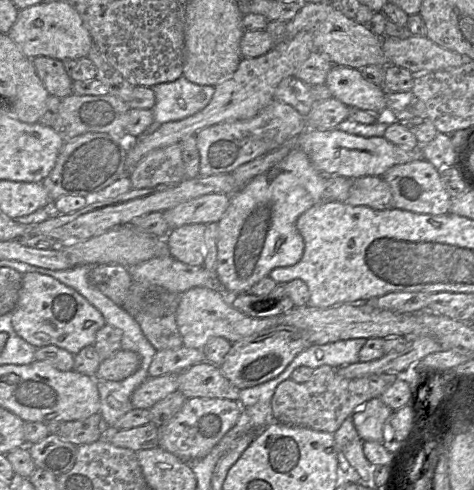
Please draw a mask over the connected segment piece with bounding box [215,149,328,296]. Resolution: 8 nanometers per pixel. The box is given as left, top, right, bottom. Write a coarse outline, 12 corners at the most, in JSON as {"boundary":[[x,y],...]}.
{"boundary":[[302,150],[231,195],[215,272],[227,295],[295,265],[326,176]]}

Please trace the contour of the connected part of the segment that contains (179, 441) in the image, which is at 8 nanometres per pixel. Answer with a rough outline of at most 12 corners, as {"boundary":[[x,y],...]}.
{"boundary":[[189,398],[159,425],[158,447],[189,462],[205,457],[242,406]]}

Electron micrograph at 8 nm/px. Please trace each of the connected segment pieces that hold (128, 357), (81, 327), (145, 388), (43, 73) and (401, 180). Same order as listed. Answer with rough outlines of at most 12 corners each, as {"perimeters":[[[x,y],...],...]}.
{"perimeters":[[[120,350],[101,361],[97,380],[121,381],[140,367],[140,356]],[[23,274],[11,321],[73,355],[106,324],[75,289]],[[179,374],[149,378],[132,395],[133,408],[150,409],[178,390]],[[32,60],[49,94],[72,94],[73,80],[61,60]],[[421,159],[383,175],[394,208],[450,213],[439,170]]]}

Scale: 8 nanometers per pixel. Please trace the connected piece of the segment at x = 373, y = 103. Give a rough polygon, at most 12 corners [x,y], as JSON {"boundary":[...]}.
{"boundary":[[334,65],[325,85],[348,107],[386,116],[387,92]]}

